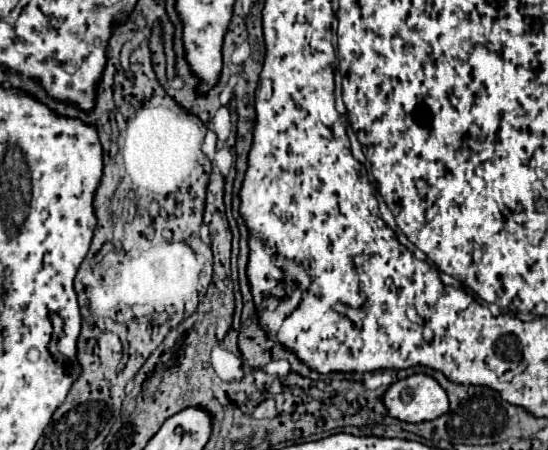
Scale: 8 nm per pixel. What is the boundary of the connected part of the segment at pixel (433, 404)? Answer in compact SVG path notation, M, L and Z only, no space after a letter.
M415 373L393 383L383 395L383 403L391 417L407 423L431 421L449 409L445 389L425 373Z

